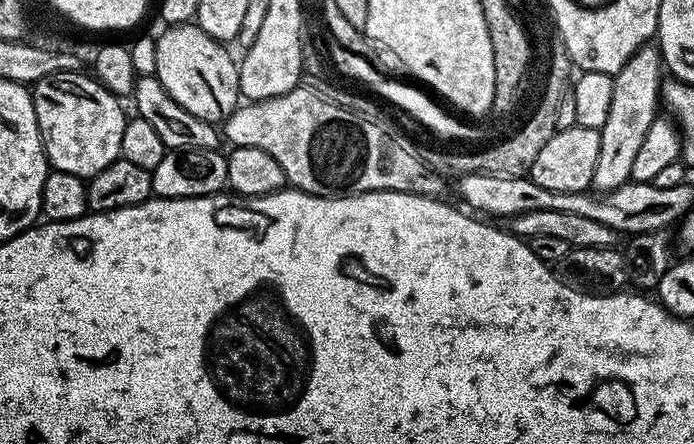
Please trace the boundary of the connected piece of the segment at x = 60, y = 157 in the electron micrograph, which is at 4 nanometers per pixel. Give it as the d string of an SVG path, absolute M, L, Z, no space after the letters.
M55 72L31 85L34 114L38 118L44 155L55 171L91 178L121 159L124 108L99 80L79 72Z

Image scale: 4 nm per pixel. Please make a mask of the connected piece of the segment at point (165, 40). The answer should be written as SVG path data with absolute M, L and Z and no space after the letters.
M195 22L174 24L155 37L158 66L156 77L162 82L168 96L194 118L219 125L241 103L240 69L221 41L200 29Z

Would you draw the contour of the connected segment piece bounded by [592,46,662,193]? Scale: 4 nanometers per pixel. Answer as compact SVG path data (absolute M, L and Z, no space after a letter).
M645 46L640 48L622 66L622 70L614 77L614 99L610 102L610 114L606 117L606 122L599 128L600 145L598 146L598 166L594 166L594 178L592 188L597 193L609 192L618 186L629 183L632 180L634 170L634 158L638 150L642 147L642 142L646 139L646 130L658 119L656 107L661 107L660 85L662 83L662 57L659 47Z

